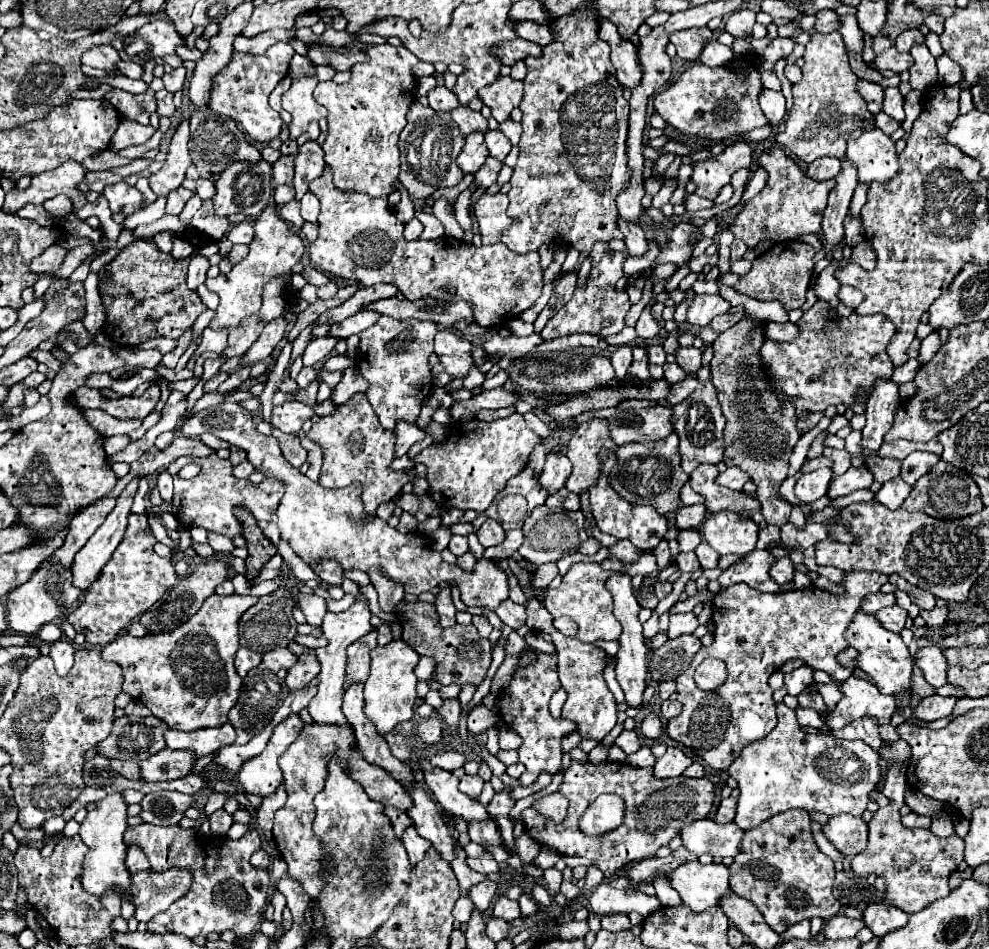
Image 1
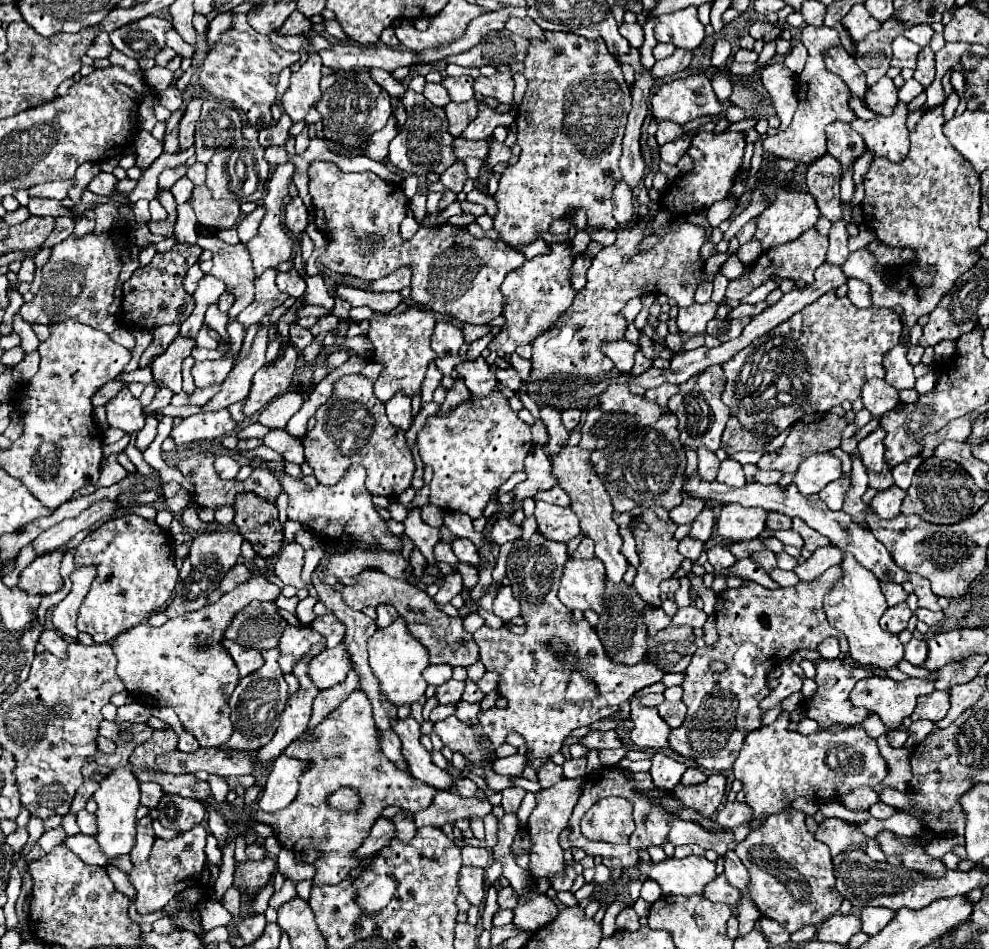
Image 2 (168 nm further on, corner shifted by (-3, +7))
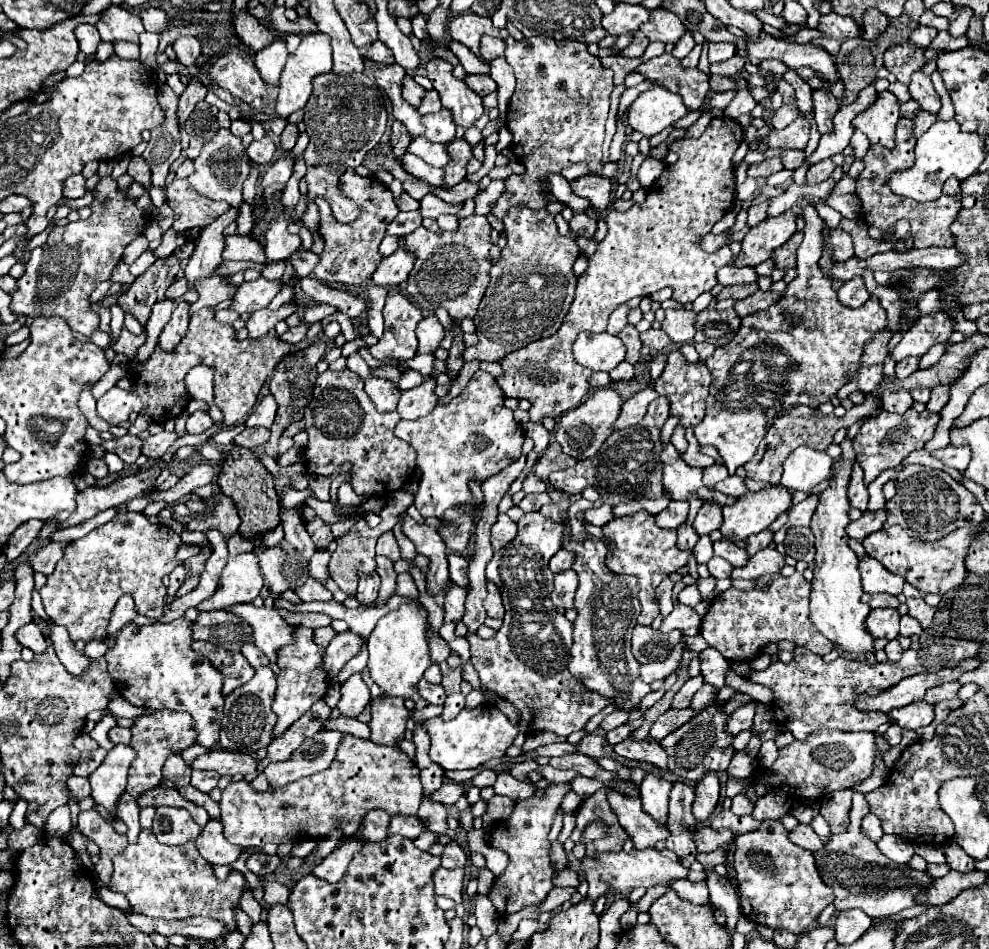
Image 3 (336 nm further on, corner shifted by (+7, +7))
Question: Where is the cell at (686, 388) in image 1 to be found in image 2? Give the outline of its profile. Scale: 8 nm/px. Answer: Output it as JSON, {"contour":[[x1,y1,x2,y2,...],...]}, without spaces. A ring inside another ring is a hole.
{"contour":[[662,384,660,388,652,388,652,390,646,390,646,400,654,400,656,404,662,404,662,408,666,408,666,402,678,394,678,386,676,384]]}

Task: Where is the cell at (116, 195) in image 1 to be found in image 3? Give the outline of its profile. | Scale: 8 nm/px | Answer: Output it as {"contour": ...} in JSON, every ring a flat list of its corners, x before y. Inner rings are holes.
{"contour":[[82,174,68,176,68,180,64,180,64,196,66,198,82,198,86,194,84,182,86,182,86,178]]}

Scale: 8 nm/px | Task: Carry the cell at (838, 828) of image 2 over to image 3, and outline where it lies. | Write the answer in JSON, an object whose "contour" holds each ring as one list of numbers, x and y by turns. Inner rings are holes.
{"contour":[[798,824,792,832,790,832,792,842,796,842,798,846,810,850,810,852,818,852,820,848,824,848,822,838,812,830,810,824]]}

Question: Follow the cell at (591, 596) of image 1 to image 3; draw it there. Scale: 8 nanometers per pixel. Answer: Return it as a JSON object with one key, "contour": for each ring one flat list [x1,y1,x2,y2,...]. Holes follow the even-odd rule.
{"contour":[[570,568,564,572,556,572,554,576,554,590,550,594,552,602,560,610,568,610,574,606,574,594,578,588,578,574]]}

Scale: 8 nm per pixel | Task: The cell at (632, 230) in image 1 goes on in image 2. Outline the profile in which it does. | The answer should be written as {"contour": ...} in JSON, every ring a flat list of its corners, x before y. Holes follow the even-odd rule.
{"contour":[[620,180,614,186,612,192,612,204,614,204,614,218,618,224,628,224,634,218,634,204,632,204,632,190,624,180]]}

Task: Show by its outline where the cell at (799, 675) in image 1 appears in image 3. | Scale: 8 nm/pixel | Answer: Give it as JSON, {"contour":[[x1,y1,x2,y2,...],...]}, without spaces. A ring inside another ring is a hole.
{"contour":[[748,702,748,704,740,706,728,720,728,732,732,732,736,736,740,730,752,728,752,718,756,714,756,708,758,708,756,702]]}

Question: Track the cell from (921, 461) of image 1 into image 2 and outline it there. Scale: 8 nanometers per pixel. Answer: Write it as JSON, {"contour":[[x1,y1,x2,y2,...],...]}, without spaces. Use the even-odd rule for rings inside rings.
{"contour":[[914,456,902,464,898,464,894,470,892,470,892,476,894,476,894,484,902,490,908,490,910,482,912,482,912,476,914,476,914,470,920,466,922,458,920,456]]}

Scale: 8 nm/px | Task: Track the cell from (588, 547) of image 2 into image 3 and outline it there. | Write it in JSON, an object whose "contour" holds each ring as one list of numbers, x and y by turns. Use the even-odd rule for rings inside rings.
{"contour":[[562,548,560,552,556,552,556,556,552,556,552,560,550,560,550,568,552,568,552,572,566,570,566,568,572,568,574,560,576,560,576,554,570,552,570,550,566,550,566,548]]}

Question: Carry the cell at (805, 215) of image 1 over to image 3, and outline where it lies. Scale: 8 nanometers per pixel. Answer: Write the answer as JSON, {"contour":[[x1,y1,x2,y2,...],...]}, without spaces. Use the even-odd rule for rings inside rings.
{"contour":[[786,210,780,216,766,218,750,228,742,240,742,252,738,254,736,264,754,268,768,260,772,250,782,246,796,232,796,218,798,214,794,210]]}

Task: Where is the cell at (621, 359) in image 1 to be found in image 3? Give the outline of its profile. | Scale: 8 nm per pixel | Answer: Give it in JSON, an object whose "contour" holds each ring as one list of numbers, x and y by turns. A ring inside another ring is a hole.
{"contour":[[580,332,574,344,574,358,578,364,590,370,610,372,616,368,626,356,626,348,618,336,608,332]]}

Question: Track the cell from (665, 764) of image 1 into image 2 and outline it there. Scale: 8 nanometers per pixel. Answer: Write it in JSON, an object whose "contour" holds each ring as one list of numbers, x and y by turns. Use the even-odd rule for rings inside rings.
{"contour":[[654,754,652,758,652,768,650,768,650,776,654,780,654,786,660,790,674,790,680,784,680,778,684,774,686,766,664,756,664,754]]}

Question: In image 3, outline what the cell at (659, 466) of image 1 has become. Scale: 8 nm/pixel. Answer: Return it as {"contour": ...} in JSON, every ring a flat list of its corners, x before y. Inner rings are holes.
{"contour":[[664,396,656,398,648,406,648,414,636,428,626,428,626,430,616,430,612,432,602,448,598,450,596,456,586,458,576,462,576,466,558,470,550,474,550,484,556,488,562,488,568,494,582,494,588,486,596,488,600,494,600,500,604,500,610,506,626,504,638,498,660,498,664,494,662,486,662,472,664,464,660,460,662,452,662,440,660,440,660,428,664,426,668,418,668,400]]}

